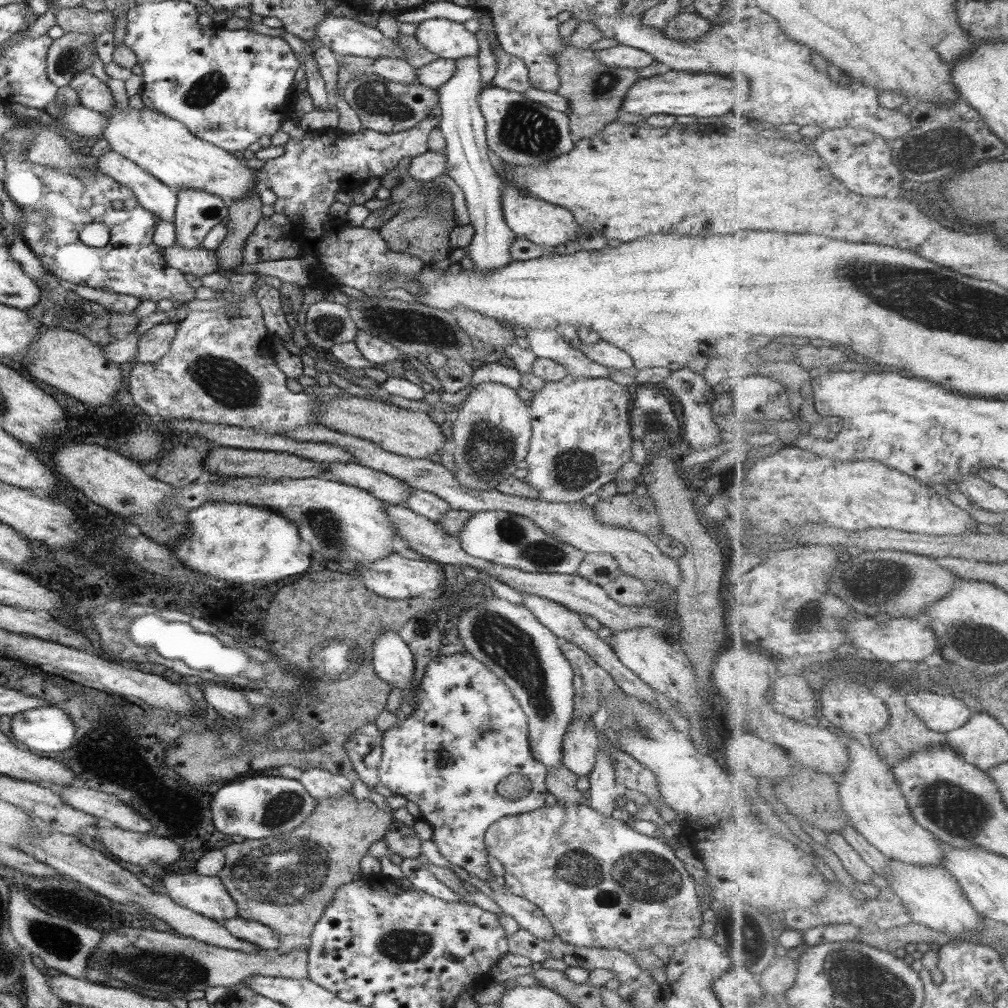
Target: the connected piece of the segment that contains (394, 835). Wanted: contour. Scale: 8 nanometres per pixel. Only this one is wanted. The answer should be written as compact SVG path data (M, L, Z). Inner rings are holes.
M394 820L384 835L384 842L388 845L389 852L399 854L403 859L418 858L421 854L422 841L412 826Z

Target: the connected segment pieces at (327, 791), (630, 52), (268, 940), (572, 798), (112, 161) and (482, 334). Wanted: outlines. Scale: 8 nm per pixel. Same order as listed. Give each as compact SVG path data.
M318 767L302 771L298 780L314 799L341 798L350 794L353 782L346 775L334 774Z
M618 45L594 52L600 59L600 62L606 64L606 66L618 68L646 68L646 66L650 66L650 64L654 64L654 61L656 61L650 54L630 46Z
M236 916L236 918L224 920L222 923L236 938L250 942L250 944L254 944L258 948L270 951L278 948L278 942L280 942L278 933L261 922Z
M556 765L556 767L548 767L545 786L556 797L557 802L587 805L588 798L584 797L584 792L576 788L578 778L577 774L564 765Z
M102 150L98 160L97 164L102 174L132 190L138 203L146 210L166 222L173 222L177 207L176 190L159 182L116 151L107 153Z
M456 306L448 311L454 316L458 326L465 330L470 338L480 339L492 346L503 346L516 343L516 335L511 327L500 324L496 319L487 318L474 310L468 310L466 306Z

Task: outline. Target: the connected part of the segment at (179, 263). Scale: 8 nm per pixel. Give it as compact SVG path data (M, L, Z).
M175 243L168 248L163 248L162 254L164 254L168 266L172 266L186 274L195 274L201 277L205 274L217 272L218 269L216 249L206 249L202 243L190 249Z

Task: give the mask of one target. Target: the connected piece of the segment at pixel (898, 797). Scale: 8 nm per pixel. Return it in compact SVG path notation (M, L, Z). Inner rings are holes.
M854 735L848 745L852 763L841 780L845 809L858 830L870 839L887 857L916 865L946 867L946 848L934 831L918 822L909 799L898 781L895 767L882 758L879 750L866 746L866 739Z

